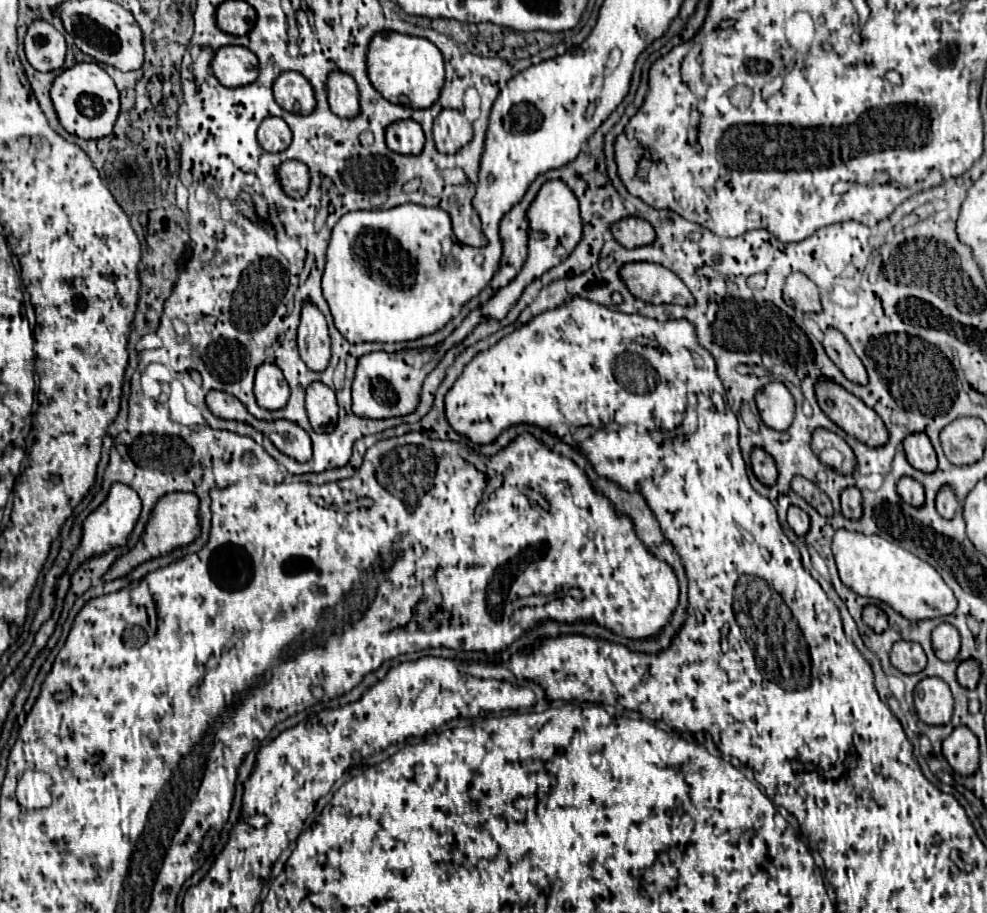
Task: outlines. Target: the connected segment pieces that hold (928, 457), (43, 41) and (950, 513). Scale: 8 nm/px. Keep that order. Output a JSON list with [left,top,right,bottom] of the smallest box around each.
[[904,433,936,473],[26,21,64,71],[936,487,960,519]]

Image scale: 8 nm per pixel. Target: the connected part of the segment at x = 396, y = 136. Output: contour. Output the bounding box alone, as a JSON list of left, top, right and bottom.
[386,121,424,155]

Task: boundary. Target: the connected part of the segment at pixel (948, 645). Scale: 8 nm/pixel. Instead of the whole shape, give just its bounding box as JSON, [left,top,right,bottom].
[932,623,960,661]

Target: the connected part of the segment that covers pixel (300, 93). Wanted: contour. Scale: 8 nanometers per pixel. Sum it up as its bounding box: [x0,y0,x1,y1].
[274,71,316,115]

